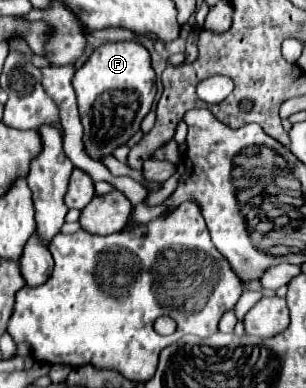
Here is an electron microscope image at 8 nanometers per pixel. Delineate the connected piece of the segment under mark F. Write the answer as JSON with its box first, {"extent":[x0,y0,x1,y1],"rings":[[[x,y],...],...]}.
{"extent":[73,41,155,159],"rings":[[[109,41],[97,47],[85,65],[77,69],[73,87],[77,93],[81,123],[85,127],[83,143],[93,159],[111,155],[115,147],[127,143],[137,131],[155,99],[155,71],[149,51],[137,41]]]}

